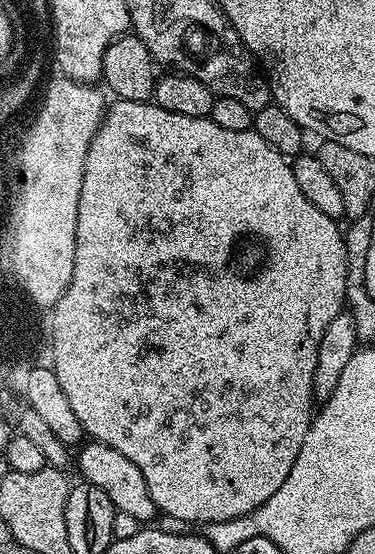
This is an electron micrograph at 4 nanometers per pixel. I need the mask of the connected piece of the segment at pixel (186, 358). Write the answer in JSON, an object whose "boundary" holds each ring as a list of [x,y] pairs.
{"boundary":[[[114,100],[108,106],[105,117],[101,120],[99,131],[91,143],[85,160],[85,175],[83,187],[79,199],[79,215],[77,216],[77,247],[75,249],[75,271],[69,287],[56,305],[52,308],[53,313],[53,361],[51,368],[59,379],[59,387],[63,387],[67,399],[71,402],[72,409],[84,427],[86,434],[94,441],[107,443],[107,447],[115,447],[119,455],[127,455],[139,471],[143,471],[143,479],[147,479],[147,491],[151,491],[151,499],[155,499],[158,510],[166,517],[174,517],[186,523],[194,521],[198,527],[204,527],[211,523],[223,523],[231,521],[236,517],[245,517],[247,514],[263,507],[295,467],[295,461],[303,443],[307,439],[307,433],[313,425],[315,416],[315,405],[313,409],[313,380],[315,379],[315,367],[317,356],[321,347],[321,340],[331,327],[331,323],[346,308],[345,292],[349,279],[349,256],[345,246],[345,233],[342,226],[323,215],[307,195],[303,195],[299,183],[295,181],[295,171],[290,158],[267,143],[266,139],[260,137],[253,129],[247,131],[227,131],[227,127],[219,127],[219,123],[213,121],[212,116],[192,117],[191,115],[175,115],[175,111],[167,111],[156,103],[147,101],[122,101]]]}

